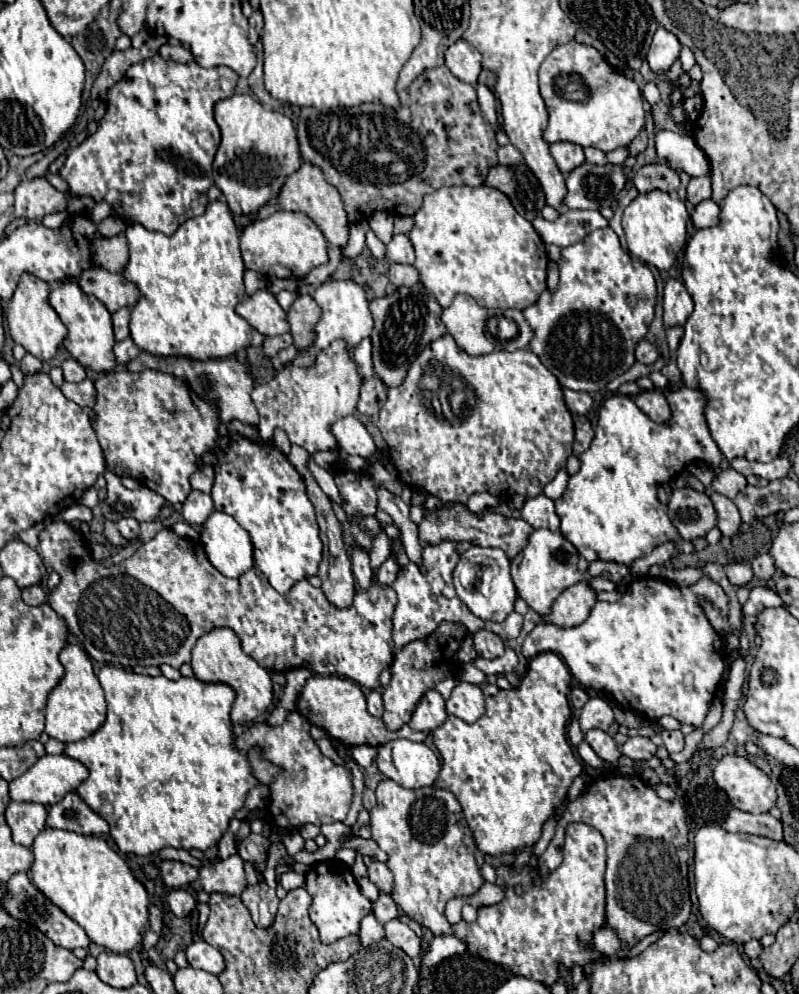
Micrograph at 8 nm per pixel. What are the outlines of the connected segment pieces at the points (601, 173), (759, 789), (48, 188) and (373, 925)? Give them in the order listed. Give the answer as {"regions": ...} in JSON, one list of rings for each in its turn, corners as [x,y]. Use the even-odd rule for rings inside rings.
{"regions":[[[[590,164],[574,168],[566,174],[568,194],[564,204],[568,208],[578,210],[600,210],[604,206],[612,206],[612,202],[620,196],[626,184],[626,168],[624,164]]],[[[724,756],[714,766],[714,780],[738,810],[762,814],[776,804],[776,786],[744,756]]],[[[46,178],[22,180],[14,190],[14,216],[40,222],[46,214],[66,210],[66,196],[58,192]]],[[[368,914],[362,922],[360,922],[360,930],[358,930],[358,938],[362,946],[370,946],[372,942],[378,942],[380,938],[384,938],[384,928],[376,922],[376,918],[372,914]]]]}

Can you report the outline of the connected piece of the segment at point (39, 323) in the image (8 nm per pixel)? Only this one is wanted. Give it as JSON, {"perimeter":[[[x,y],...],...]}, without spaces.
{"perimeter":[[[24,272],[20,276],[18,286],[14,290],[14,296],[10,298],[8,308],[6,308],[6,320],[8,320],[12,340],[16,344],[24,346],[26,352],[40,358],[42,362],[56,356],[56,352],[58,352],[58,348],[66,336],[66,326],[60,322],[56,312],[48,306],[48,292],[50,292],[50,288],[44,280],[36,278],[34,274]]]}

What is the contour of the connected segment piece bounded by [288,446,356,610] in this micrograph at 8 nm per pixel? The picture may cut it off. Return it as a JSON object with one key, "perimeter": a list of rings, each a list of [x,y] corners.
{"perimeter":[[[292,446],[292,452],[288,456],[288,460],[292,462],[292,466],[296,466],[296,470],[300,472],[300,476],[304,478],[306,482],[306,488],[308,488],[308,496],[316,508],[316,516],[318,516],[318,524],[320,524],[320,538],[322,538],[322,544],[324,544],[324,554],[322,554],[322,562],[320,562],[320,580],[322,580],[322,592],[326,594],[326,600],[334,606],[334,608],[350,608],[352,606],[352,600],[356,596],[356,582],[352,578],[352,568],[350,568],[350,556],[344,548],[344,542],[342,542],[342,524],[338,522],[338,518],[334,516],[334,510],[332,510],[332,504],[330,504],[330,498],[320,490],[318,482],[314,480],[310,468],[308,468],[308,462],[310,462],[310,454],[300,448],[300,446]]]}

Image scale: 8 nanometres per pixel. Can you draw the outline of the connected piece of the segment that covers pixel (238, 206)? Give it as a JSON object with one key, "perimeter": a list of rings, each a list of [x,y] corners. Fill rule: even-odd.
{"perimeter":[[[234,94],[226,100],[216,102],[214,118],[222,132],[222,142],[214,158],[214,184],[222,190],[232,214],[256,214],[260,206],[276,198],[280,186],[284,184],[284,178],[288,178],[292,170],[300,168],[302,158],[298,150],[296,130],[294,126],[290,126],[290,118],[262,108],[262,104],[252,94]]]}

